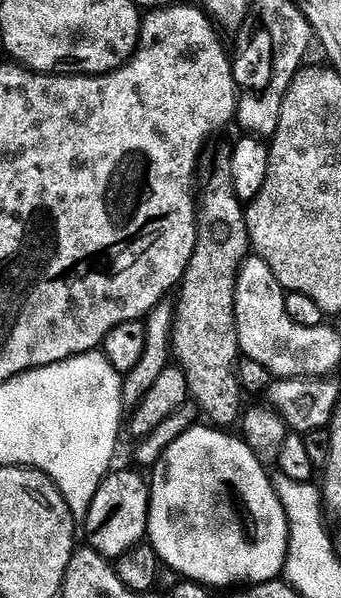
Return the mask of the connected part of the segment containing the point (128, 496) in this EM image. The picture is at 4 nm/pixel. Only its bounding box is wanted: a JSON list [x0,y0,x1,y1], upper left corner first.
[84,471,150,561]

